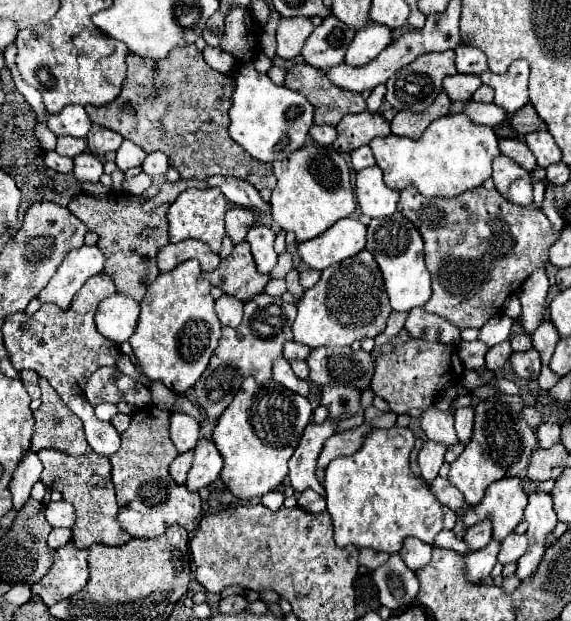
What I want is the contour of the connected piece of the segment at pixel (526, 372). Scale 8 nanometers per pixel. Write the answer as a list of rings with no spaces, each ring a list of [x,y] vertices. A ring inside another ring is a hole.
[[[536,350],[528,352],[514,352],[510,356],[510,364],[516,376],[526,380],[536,380],[540,376],[540,356]]]

